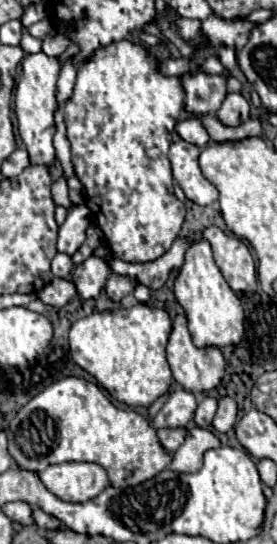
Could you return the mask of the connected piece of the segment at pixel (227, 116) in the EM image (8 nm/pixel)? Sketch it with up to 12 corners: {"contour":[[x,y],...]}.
{"contour":[[228,93],[216,117],[236,127],[250,119],[250,103],[240,93]]}

